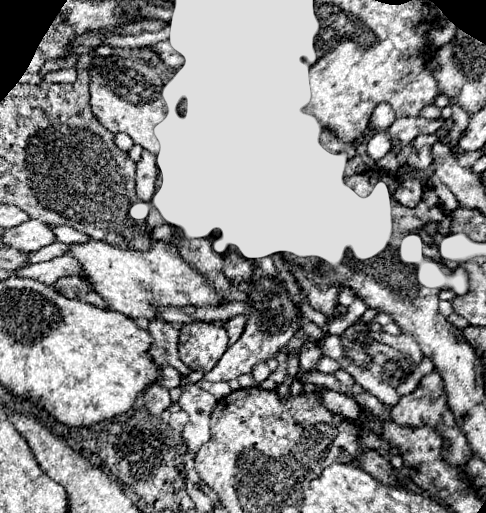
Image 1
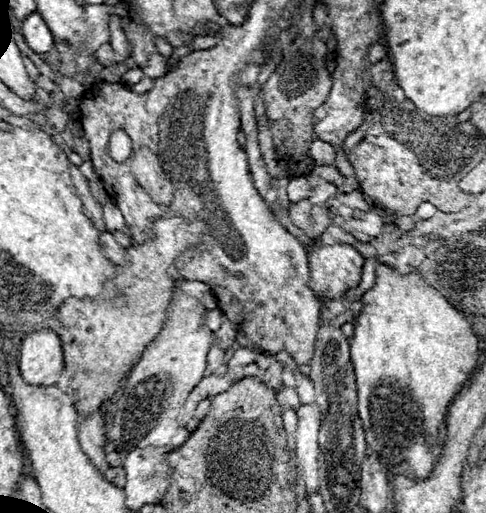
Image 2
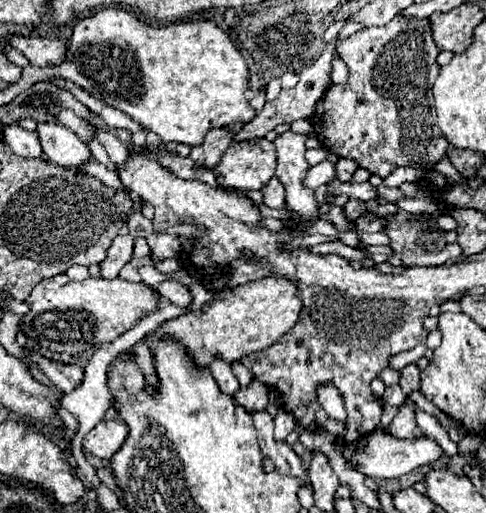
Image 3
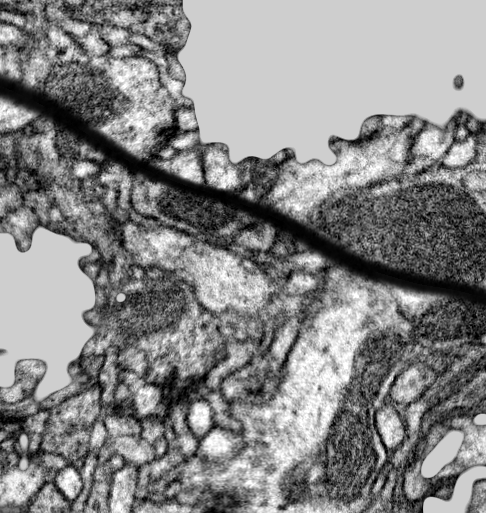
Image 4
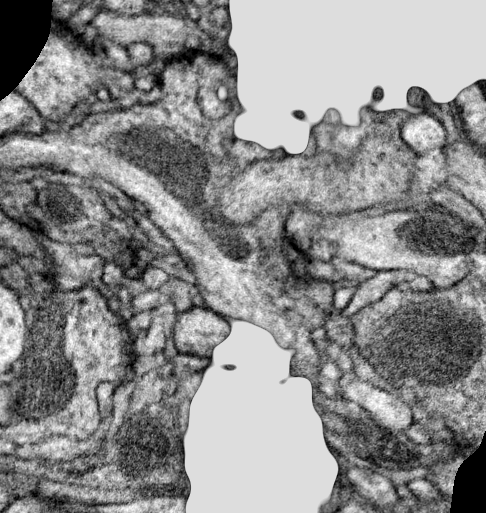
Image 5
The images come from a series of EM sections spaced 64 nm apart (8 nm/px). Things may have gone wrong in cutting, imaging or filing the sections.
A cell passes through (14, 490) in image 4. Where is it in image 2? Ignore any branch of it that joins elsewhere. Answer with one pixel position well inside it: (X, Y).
(68, 24)

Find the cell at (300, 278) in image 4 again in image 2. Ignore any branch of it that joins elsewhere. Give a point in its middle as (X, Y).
(215, 318)

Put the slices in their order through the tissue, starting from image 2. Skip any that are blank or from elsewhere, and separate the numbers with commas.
2, 5, 3, 1, 4

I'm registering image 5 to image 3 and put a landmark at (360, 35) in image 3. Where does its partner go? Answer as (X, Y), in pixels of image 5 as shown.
(77, 433)

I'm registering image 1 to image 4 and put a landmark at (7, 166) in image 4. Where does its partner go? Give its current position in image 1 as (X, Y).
(388, 452)

